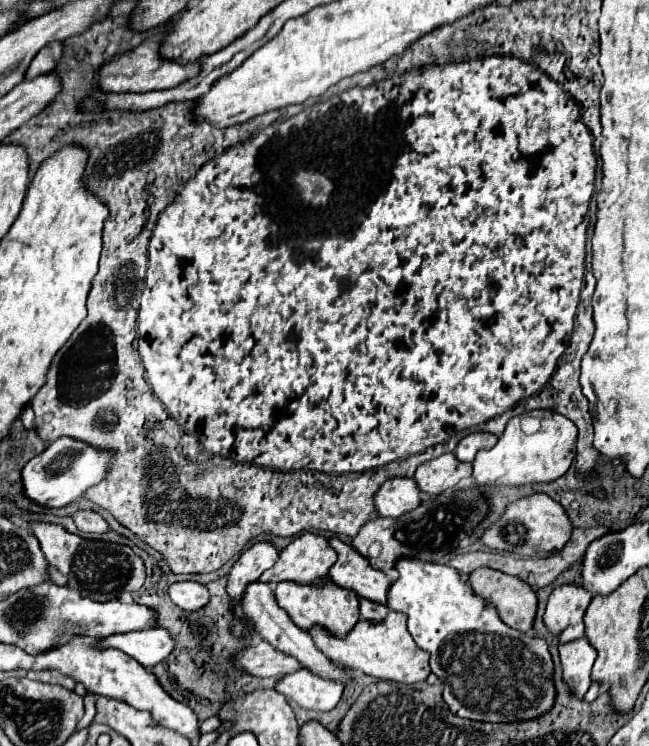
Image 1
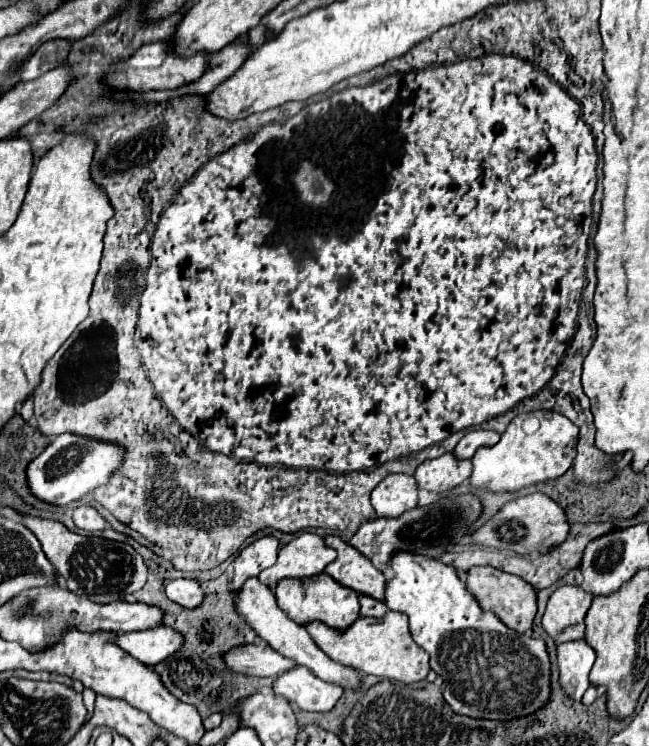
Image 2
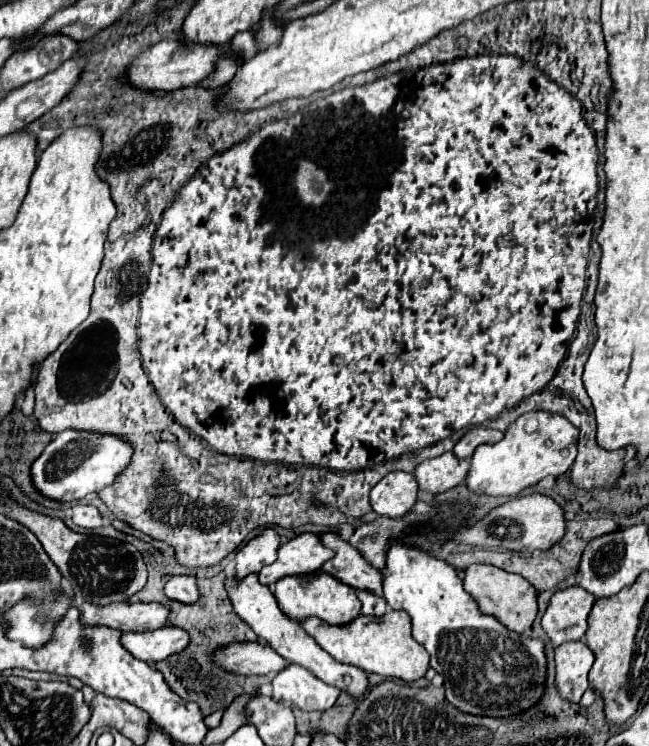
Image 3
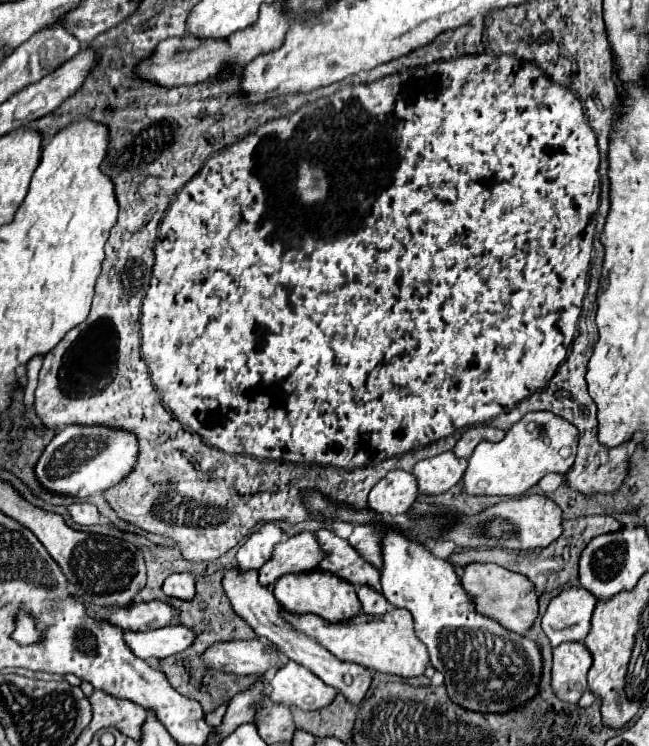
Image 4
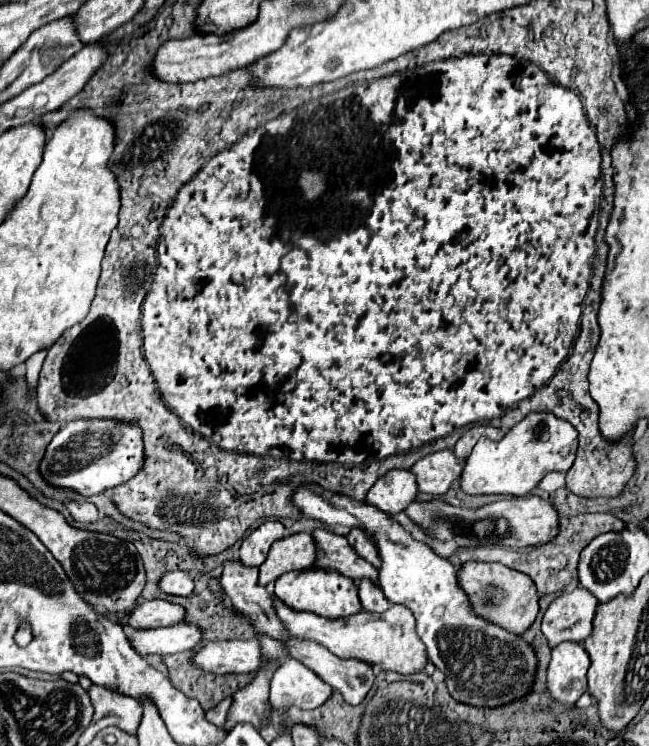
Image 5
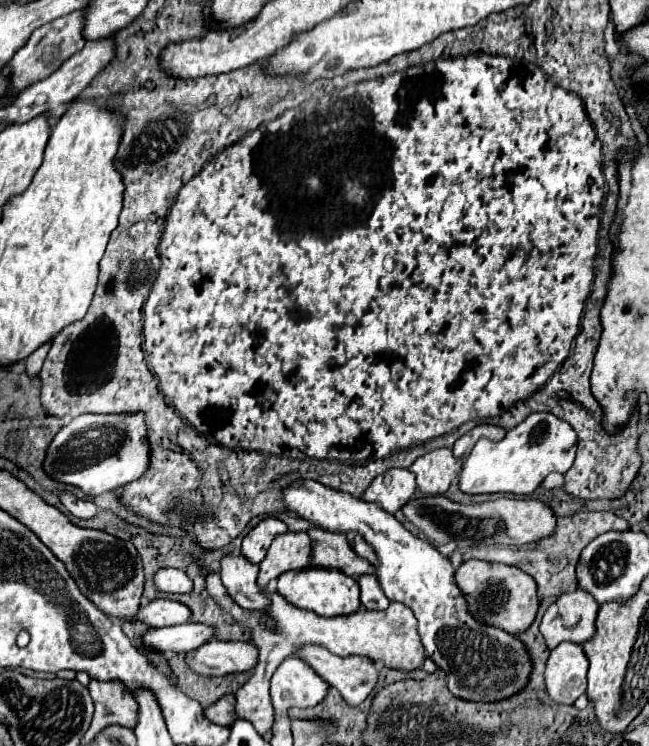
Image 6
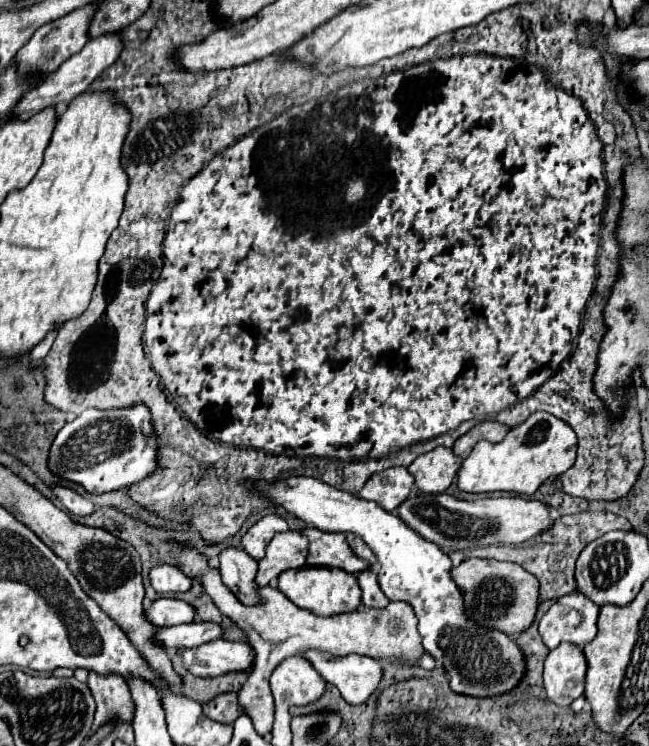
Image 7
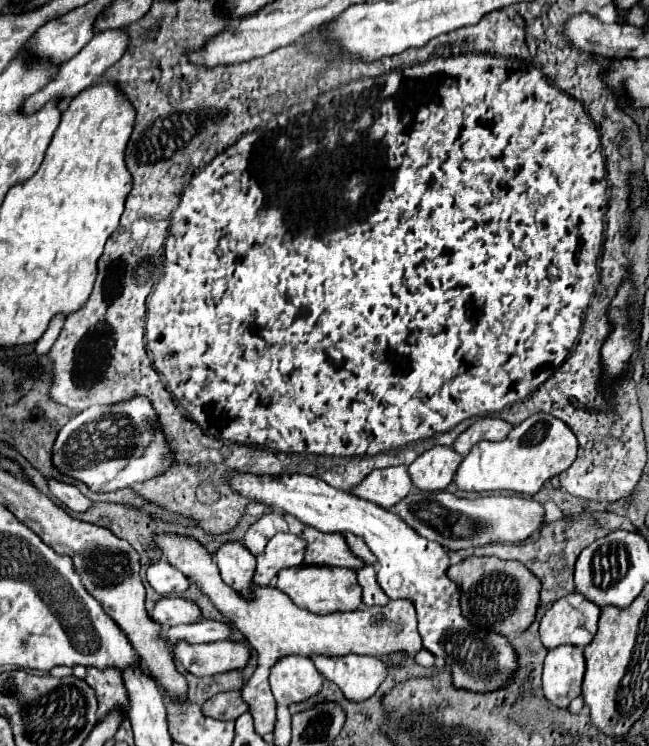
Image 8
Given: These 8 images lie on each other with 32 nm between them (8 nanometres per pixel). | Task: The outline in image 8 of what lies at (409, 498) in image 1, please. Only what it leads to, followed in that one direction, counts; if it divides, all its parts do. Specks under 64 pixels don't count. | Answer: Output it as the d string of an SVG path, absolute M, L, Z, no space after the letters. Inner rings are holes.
M390 466L382 470L372 470L364 476L364 482L356 484L350 492L362 500L372 500L382 508L392 508L412 490L412 480L406 466Z

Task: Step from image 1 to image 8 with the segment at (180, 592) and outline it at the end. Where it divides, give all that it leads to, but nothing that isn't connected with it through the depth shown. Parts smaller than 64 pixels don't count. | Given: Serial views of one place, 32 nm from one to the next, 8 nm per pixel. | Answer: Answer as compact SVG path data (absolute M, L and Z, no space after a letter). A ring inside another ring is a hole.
M166 560L150 564L146 570L146 578L148 578L150 586L162 596L184 592L190 584L188 578L182 572L178 572L176 568L172 568Z

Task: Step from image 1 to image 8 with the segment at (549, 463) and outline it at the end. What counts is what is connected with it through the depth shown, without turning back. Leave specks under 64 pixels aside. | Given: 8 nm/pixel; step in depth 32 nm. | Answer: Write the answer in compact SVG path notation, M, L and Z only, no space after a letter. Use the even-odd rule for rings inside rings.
M532 414L522 424L514 426L502 442L478 442L462 460L454 484L464 492L498 492L510 490L534 496L548 478L558 476L576 458L578 442L572 430L554 416Z

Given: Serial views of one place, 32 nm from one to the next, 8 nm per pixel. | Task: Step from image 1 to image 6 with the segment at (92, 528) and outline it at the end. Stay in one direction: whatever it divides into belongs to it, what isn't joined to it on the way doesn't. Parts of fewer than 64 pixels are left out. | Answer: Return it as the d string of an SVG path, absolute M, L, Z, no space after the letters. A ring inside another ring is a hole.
M64 490L60 492L60 502L66 506L66 510L68 510L72 516L82 518L82 520L92 518L92 516L96 516L96 512L98 512L98 508L96 508L90 500L80 500L80 498L76 498L74 494L64 492Z

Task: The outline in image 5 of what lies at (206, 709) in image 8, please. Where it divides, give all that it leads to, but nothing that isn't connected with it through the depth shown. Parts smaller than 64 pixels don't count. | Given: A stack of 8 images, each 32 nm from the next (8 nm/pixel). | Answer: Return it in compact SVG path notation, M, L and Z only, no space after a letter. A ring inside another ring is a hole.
M226 698L224 702L216 704L216 708L210 708L210 710L206 712L208 722L212 722L212 724L216 724L216 726L224 726L224 720L226 720L226 716L228 716L228 708L230 708L230 706L232 706L232 698Z

